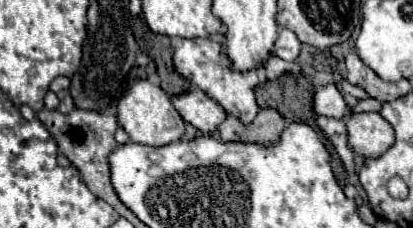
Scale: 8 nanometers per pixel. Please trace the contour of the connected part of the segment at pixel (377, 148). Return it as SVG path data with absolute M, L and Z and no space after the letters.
M380 112L350 114L346 118L348 144L364 158L378 158L394 144L394 128Z

